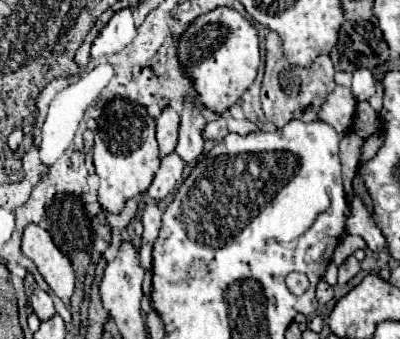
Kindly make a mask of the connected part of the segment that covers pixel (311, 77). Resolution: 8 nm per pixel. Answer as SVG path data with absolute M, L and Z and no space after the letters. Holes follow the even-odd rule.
M267 31L265 37L265 77L261 85L261 105L265 119L271 121L277 129L281 129L291 119L301 121L315 121L321 105L325 103L325 97L333 93L335 81L333 81L335 69L327 55L319 55L309 69L293 67L283 57L283 43L275 31ZM287 73L287 75L281 75Z

